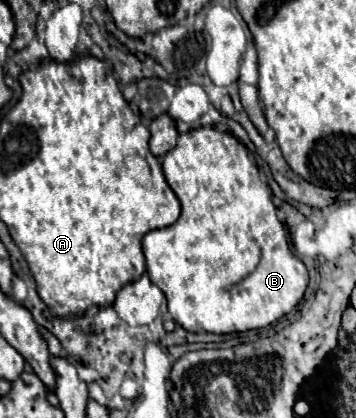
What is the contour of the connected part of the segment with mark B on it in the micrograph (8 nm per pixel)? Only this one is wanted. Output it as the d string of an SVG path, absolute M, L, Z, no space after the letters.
M202 126L178 136L178 144L162 158L162 170L182 204L182 214L172 226L148 232L142 250L148 276L166 294L174 322L188 332L230 334L264 328L288 314L304 296L308 270L292 254L284 224L276 216L270 188L260 180L244 144L232 134Z

